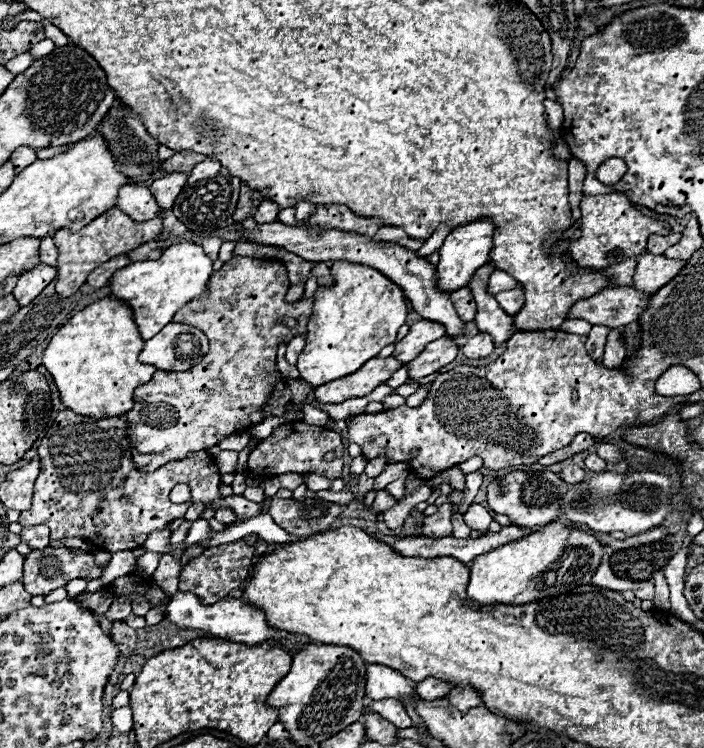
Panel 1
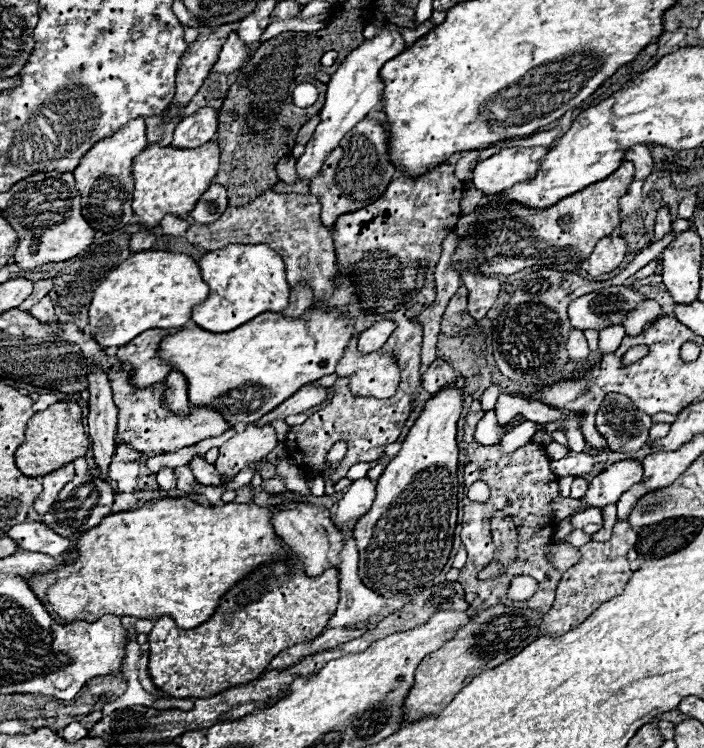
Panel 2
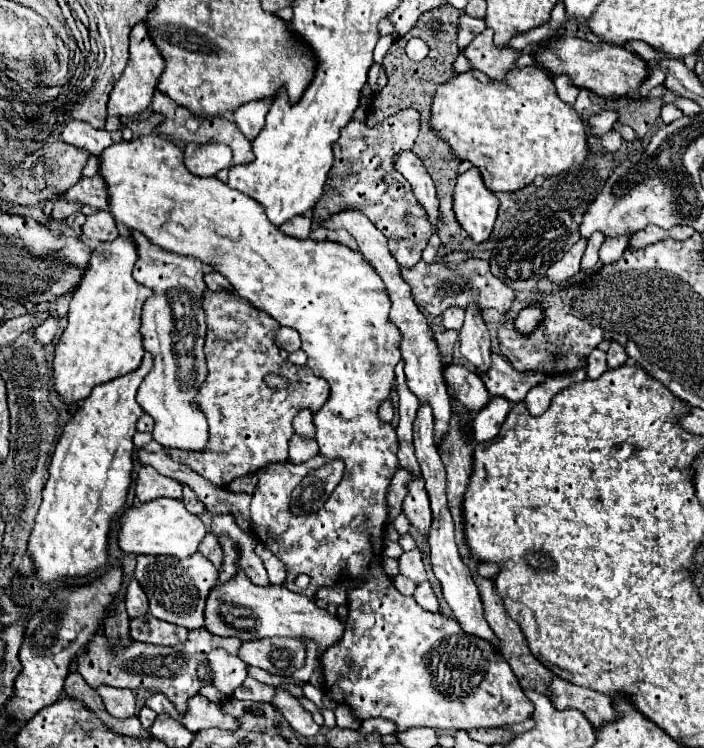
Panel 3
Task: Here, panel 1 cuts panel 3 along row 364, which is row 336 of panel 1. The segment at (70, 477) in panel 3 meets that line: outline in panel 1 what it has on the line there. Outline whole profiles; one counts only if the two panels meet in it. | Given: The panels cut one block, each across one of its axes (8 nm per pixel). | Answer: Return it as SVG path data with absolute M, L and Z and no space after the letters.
M180 242L166 248L158 260L132 262L128 268L114 272L110 278L110 296L130 306L142 340L150 340L166 324L172 322L172 316L178 308L188 304L188 300L204 294L210 276L212 260L204 254L202 246L196 246L192 242Z

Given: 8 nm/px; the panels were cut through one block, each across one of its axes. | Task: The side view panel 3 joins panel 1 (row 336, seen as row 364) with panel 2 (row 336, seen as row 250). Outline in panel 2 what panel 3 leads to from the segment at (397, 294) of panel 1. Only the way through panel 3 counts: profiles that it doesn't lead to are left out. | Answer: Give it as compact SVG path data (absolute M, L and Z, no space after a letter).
M338 270L334 276L334 294L326 302L314 302L302 318L290 320L276 312L264 312L252 318L248 324L242 324L234 332L222 332L214 336L214 332L204 332L198 326L186 326L180 332L168 336L160 344L160 356L172 364L174 370L180 370L188 380L188 396L192 406L212 406L230 424L254 424L266 412L280 406L288 396L298 392L302 386L320 380L322 376L334 374L338 360L344 356L344 350L350 338L358 336L374 322L378 322L378 314L368 312L362 306L360 292L352 284L350 270Z

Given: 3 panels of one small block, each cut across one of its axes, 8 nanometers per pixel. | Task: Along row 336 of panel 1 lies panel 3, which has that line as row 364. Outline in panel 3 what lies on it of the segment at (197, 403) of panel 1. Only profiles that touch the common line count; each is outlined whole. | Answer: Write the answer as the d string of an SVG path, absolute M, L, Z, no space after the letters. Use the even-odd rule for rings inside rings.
M204 292L202 308L206 312L206 362L208 362L208 378L202 384L200 392L196 394L196 404L206 414L208 426L210 426L210 440L204 448L204 452L198 454L184 454L184 452L172 452L166 450L176 462L182 462L190 466L194 472L210 480L212 484L226 488L232 480L248 476L258 472L260 468L268 464L284 464L288 462L288 442L294 434L292 430L292 418L308 408L312 414L316 414L324 402L330 396L328 382L314 376L306 366L294 366L288 360L280 358L280 350L276 350L276 344L272 344L272 336L280 330L280 324L272 320L270 316L264 316L264 312L256 312L248 302L240 300L234 292ZM266 374L278 374L288 380L288 386L282 390L274 390L266 384Z

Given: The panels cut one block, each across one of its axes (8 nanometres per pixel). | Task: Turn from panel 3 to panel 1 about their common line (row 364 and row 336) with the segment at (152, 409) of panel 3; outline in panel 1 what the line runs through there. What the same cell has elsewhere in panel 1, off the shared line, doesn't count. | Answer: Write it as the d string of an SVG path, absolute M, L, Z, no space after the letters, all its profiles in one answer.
M168 324L162 328L154 338L150 338L144 344L144 350L140 352L140 362L152 364L156 370L166 370L166 372L184 372L196 366L208 352L208 338L204 336L202 330L188 326L188 324Z

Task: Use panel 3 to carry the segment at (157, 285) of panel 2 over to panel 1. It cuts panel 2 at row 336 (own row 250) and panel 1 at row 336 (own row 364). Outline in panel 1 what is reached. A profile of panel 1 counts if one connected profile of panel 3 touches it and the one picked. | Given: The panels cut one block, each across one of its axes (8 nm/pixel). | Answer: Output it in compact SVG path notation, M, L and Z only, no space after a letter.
M102 298L76 312L50 340L44 350L42 366L52 374L62 404L88 418L114 418L132 406L132 392L150 382L156 368L138 362L144 340L132 318L132 310L114 298Z

